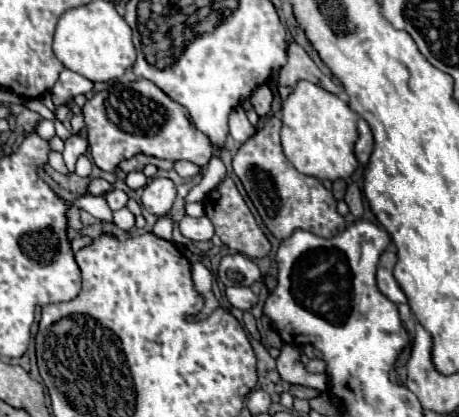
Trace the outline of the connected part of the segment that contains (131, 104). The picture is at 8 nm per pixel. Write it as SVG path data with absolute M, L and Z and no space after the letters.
M135 80L129 84L115 82L107 90L93 94L83 106L83 120L91 158L105 172L113 172L121 160L133 158L139 152L171 162L187 160L195 166L207 166L211 158L211 142L193 128L187 110L149 80Z

